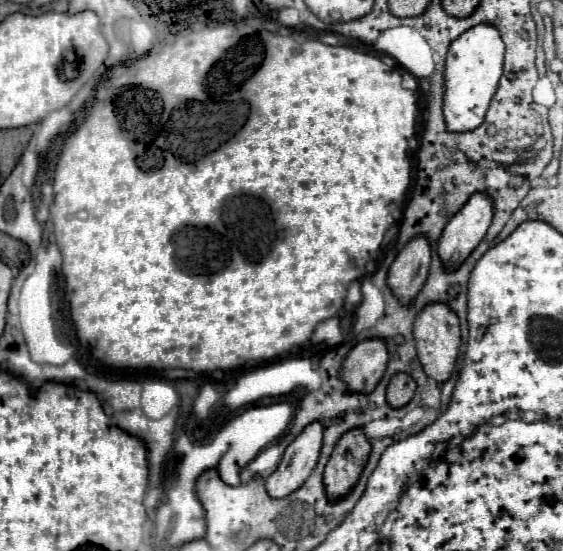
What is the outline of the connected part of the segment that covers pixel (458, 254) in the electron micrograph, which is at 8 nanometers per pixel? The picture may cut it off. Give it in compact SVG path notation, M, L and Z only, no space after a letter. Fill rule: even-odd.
M476 192L446 224L438 254L446 268L460 266L480 244L494 216L494 200L486 192Z

